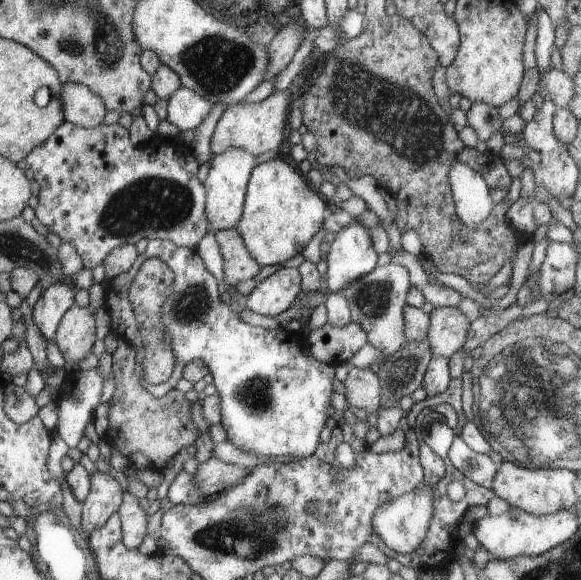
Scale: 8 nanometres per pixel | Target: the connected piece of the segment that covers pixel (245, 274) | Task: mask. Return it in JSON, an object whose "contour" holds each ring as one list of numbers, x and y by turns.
{"contour":[[236,228,214,232,224,261,224,282,228,286,237,285,240,281,253,279,261,265,248,251,244,238]]}

